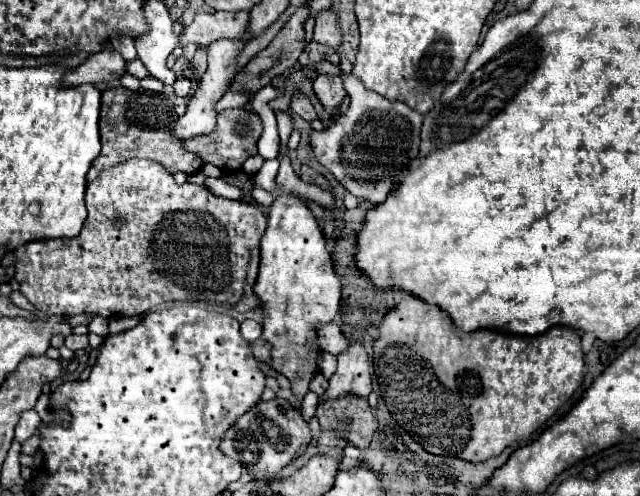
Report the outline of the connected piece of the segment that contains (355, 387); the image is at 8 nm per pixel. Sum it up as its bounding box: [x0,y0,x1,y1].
[318,342,372,402]

